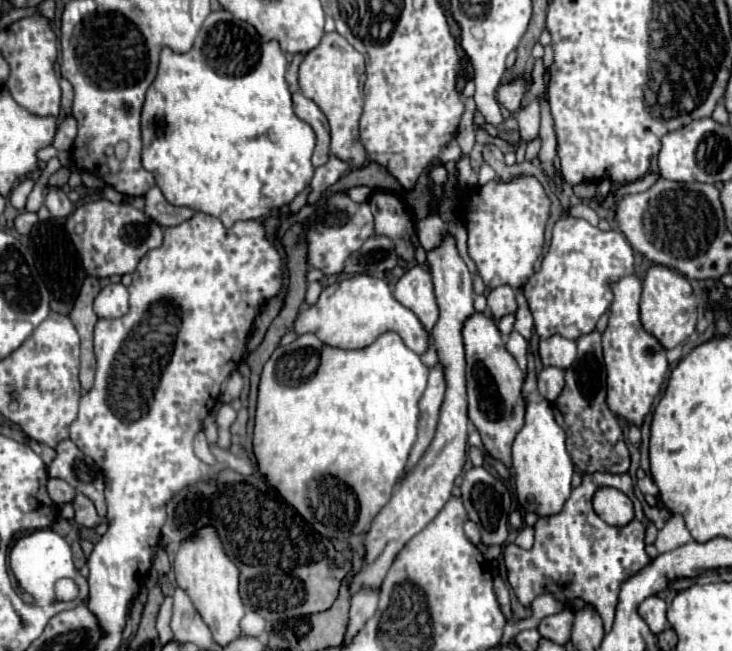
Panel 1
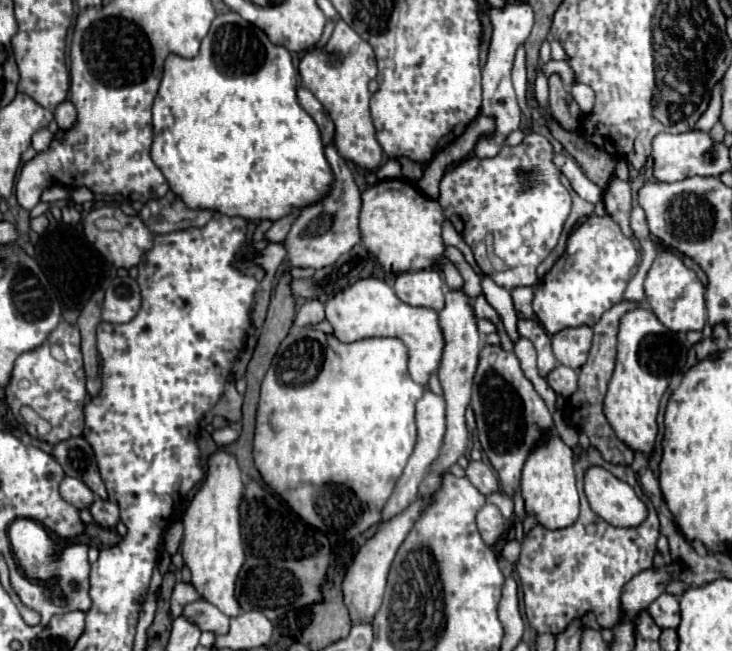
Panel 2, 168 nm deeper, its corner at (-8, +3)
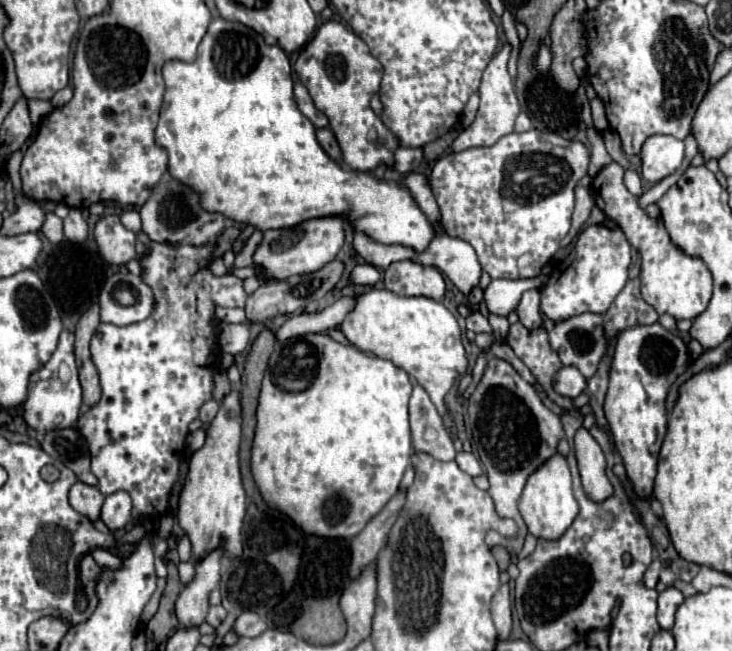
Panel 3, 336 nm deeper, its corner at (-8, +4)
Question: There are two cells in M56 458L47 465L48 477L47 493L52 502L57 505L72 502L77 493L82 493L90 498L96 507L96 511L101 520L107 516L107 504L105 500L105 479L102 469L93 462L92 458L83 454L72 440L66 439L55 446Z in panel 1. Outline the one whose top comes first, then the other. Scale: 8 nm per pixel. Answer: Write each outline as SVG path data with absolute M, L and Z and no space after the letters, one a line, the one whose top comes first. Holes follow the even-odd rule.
M66 439L55 446L56 458L47 465L48 477L68 482L76 493L90 498L101 520L107 516L105 479L102 469L92 458L83 454L72 440Z
M49 477L47 482L47 493L52 502L55 502L57 505L65 504L66 502L71 503L72 499L74 499L77 494L68 482L65 482L60 478L52 477Z

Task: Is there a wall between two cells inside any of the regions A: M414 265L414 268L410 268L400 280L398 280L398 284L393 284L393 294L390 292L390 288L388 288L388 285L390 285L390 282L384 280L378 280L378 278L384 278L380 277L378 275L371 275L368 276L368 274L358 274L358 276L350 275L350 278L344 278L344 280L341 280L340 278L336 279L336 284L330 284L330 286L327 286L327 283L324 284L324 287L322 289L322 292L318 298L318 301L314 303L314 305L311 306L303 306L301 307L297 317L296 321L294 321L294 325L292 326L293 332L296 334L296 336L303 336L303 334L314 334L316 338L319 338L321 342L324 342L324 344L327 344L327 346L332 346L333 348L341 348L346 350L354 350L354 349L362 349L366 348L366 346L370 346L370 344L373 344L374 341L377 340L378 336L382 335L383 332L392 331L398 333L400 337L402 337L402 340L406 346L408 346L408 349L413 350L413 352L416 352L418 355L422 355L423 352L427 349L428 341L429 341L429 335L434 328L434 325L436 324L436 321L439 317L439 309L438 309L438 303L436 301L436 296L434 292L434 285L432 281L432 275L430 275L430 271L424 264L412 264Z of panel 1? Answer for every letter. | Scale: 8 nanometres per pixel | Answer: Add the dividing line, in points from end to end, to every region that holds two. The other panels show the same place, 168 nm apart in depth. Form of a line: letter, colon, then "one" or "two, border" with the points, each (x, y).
A: two, border (393, 296), (415, 315), (429, 334)

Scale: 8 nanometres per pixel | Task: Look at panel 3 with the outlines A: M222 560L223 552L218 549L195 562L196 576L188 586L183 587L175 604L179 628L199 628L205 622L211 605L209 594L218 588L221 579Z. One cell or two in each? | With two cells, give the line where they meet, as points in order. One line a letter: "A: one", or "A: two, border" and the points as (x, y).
A: one

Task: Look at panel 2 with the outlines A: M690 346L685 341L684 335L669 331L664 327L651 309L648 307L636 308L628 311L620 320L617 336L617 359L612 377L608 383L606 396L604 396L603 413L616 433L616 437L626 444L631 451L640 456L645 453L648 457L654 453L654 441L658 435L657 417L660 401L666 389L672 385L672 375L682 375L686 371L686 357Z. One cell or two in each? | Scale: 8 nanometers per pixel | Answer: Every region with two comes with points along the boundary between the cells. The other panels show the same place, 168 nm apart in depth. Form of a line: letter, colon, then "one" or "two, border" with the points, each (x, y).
A: one

